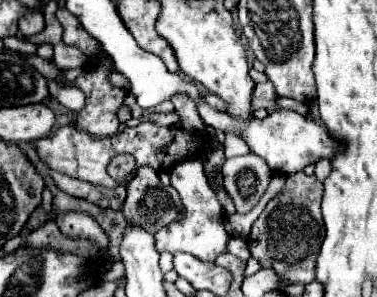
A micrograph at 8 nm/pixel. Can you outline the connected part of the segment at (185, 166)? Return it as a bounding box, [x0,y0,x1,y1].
[155,160,229,262]

